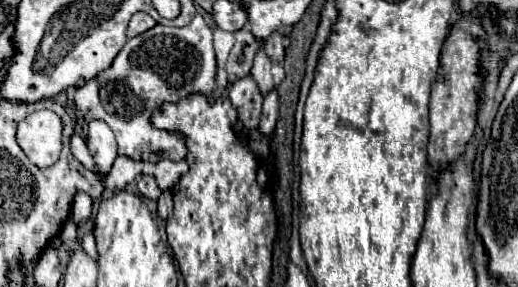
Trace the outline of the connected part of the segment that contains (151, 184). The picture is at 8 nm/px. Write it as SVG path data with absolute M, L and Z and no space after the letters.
M141 175L141 179L137 181L137 189L141 191L143 197L149 197L149 199L159 199L161 195L161 189L153 175Z

